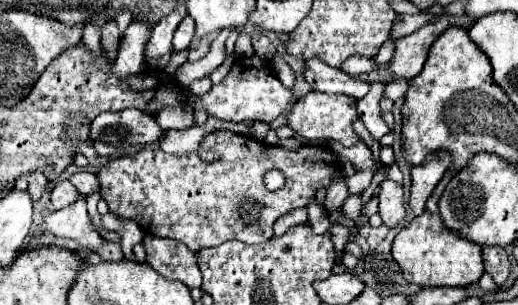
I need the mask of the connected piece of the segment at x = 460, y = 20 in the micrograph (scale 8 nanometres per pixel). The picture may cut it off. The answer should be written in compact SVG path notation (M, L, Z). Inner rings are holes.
M440 16L438 20L418 28L410 36L396 40L394 58L388 62L392 80L412 80L414 76L418 76L424 68L428 48L448 26L470 28L472 20L468 16Z

